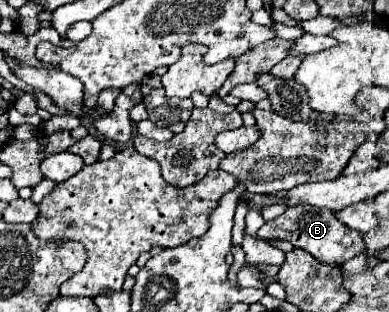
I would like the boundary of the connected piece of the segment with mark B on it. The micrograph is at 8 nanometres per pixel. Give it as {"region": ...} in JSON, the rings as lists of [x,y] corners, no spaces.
{"region":[[[291,206],[285,214],[277,216],[275,220],[265,222],[257,236],[265,242],[271,240],[289,240],[295,248],[303,248],[311,252],[317,260],[327,262],[329,266],[341,266],[349,258],[365,252],[365,242],[357,230],[349,230],[349,226],[343,226],[341,220],[335,218],[331,210],[317,210],[315,206]]]}

